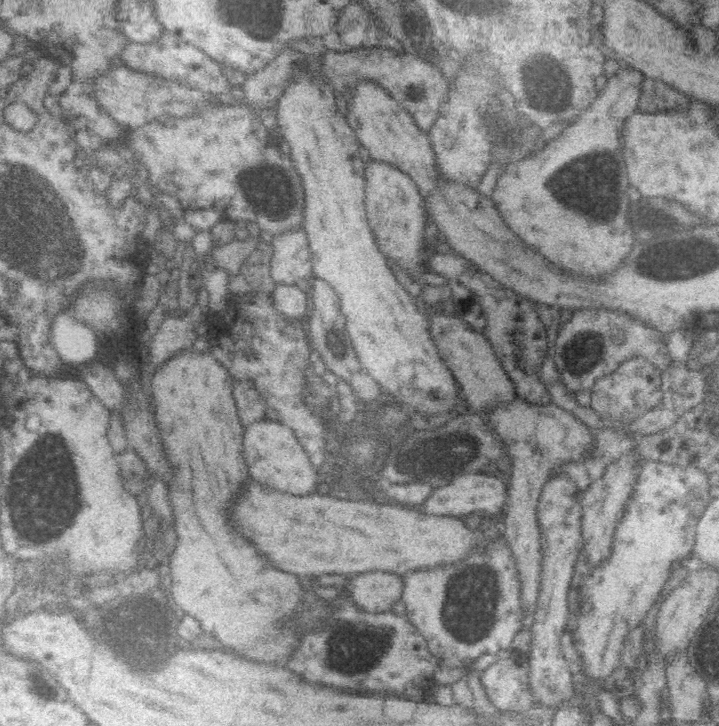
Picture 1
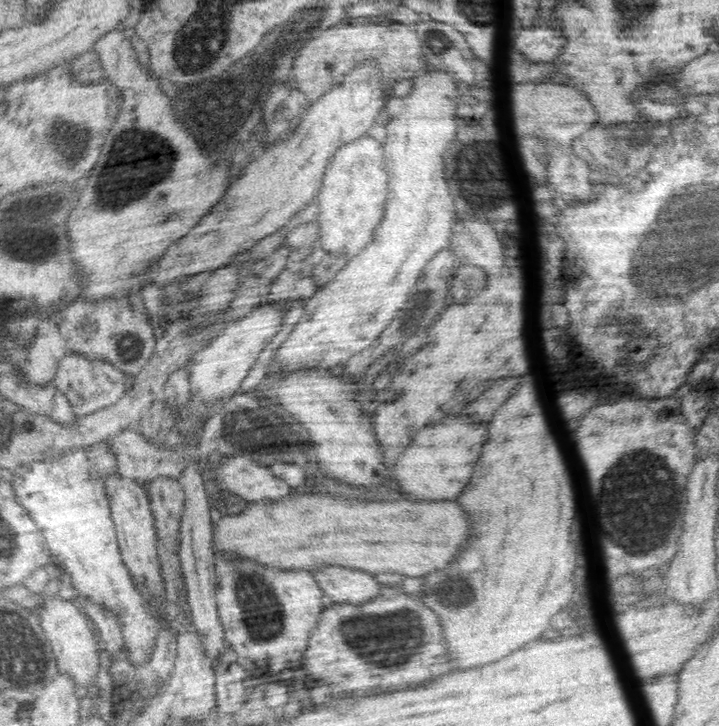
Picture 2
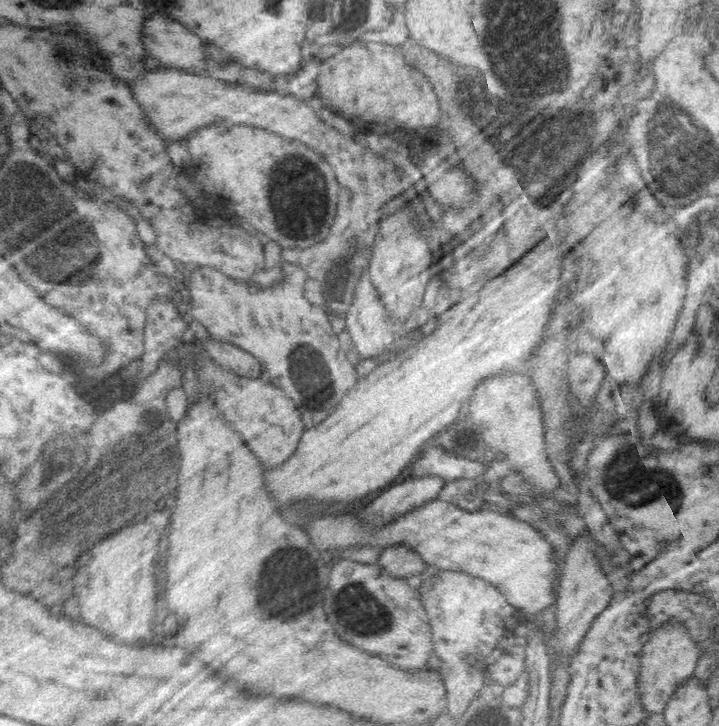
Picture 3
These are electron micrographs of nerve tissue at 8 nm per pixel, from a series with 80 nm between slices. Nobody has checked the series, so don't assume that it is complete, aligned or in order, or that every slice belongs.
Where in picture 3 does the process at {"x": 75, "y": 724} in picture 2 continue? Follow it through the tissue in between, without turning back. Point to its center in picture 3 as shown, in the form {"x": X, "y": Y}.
{"x": 687, "y": 713}

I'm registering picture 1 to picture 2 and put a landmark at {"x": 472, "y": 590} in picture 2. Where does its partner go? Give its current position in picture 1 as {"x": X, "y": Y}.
{"x": 272, "y": 592}

